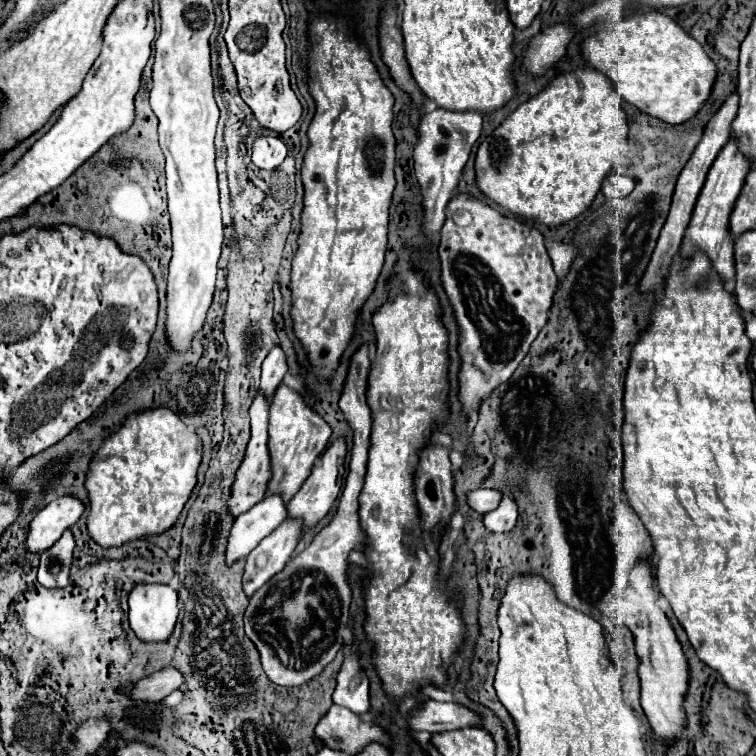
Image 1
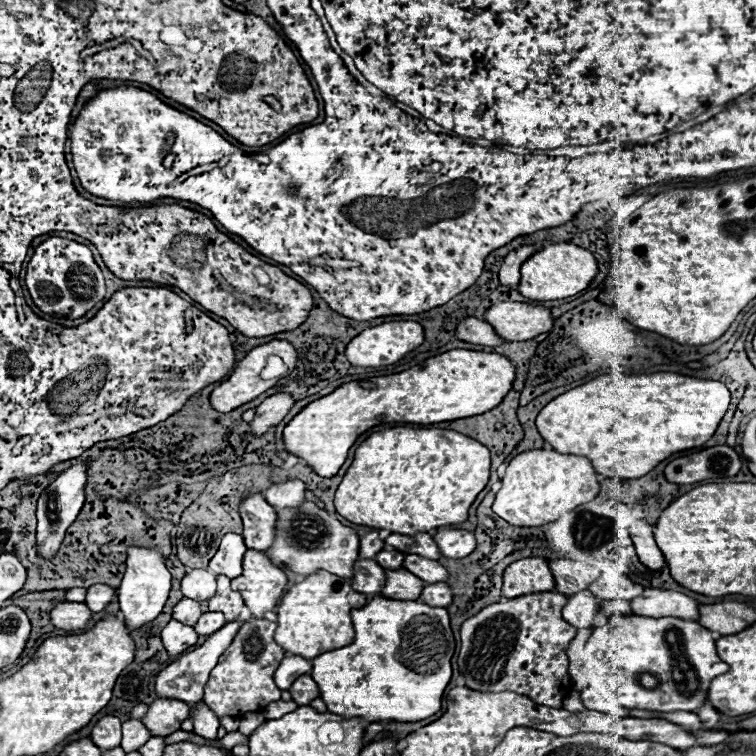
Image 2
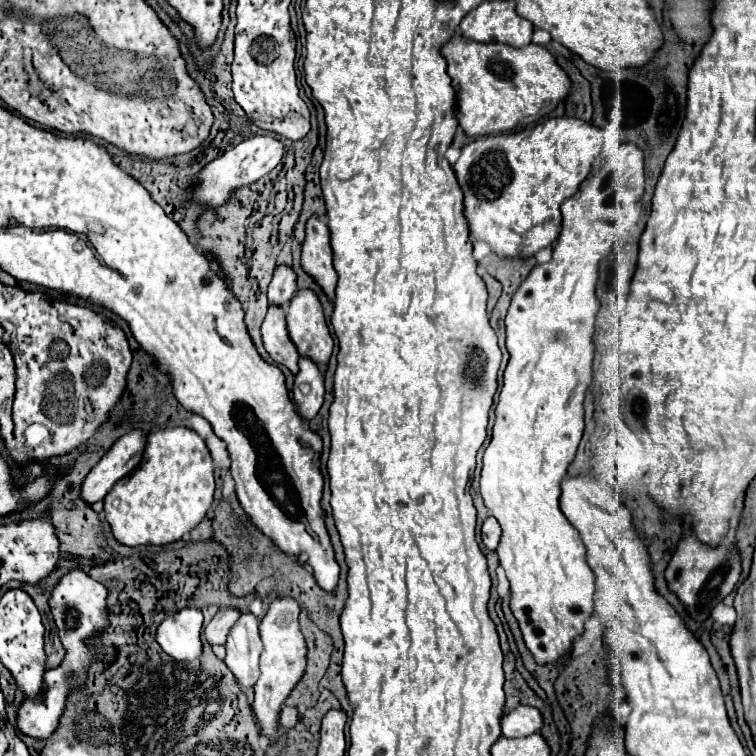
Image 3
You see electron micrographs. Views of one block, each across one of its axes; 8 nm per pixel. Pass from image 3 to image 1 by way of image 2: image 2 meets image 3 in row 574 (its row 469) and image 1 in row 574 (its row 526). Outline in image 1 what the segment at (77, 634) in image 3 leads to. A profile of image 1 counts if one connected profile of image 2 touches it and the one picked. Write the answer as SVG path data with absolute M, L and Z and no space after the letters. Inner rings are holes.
M66 530L52 548L40 554L38 582L42 586L64 588L68 584L68 570L72 566L72 550L74 550L74 538L72 538L72 532Z

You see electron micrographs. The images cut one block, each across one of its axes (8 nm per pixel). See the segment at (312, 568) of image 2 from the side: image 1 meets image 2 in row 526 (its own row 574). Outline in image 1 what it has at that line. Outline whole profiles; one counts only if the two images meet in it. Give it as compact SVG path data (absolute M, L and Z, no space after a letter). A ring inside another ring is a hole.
M364 344L350 362L348 378L340 398L340 410L344 412L346 420L354 430L354 448L350 460L350 472L346 478L346 486L338 504L338 510L332 522L322 528L312 544L294 556L282 572L272 576L260 590L254 592L250 604L244 612L244 628L246 636L254 642L262 668L270 682L292 688L306 684L316 674L326 668L344 642L344 630L350 620L350 600L352 588L348 582L348 556L352 550L360 550L364 546L366 534L358 522L358 496L364 484L366 462L368 462L368 448L370 448L370 432L372 432L372 414L366 402L366 388L368 388L368 372L370 372L370 358L368 346ZM282 588L298 588L296 592L286 596ZM312 588L312 594L310 594ZM312 608L312 610L310 610ZM316 622L316 638L304 638L306 630Z

